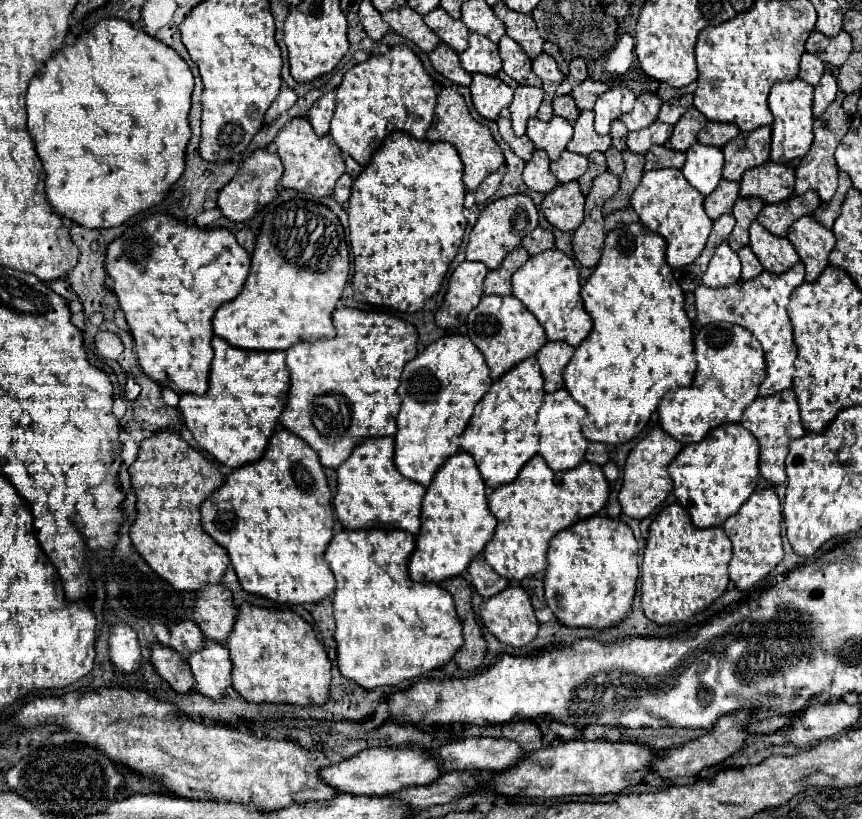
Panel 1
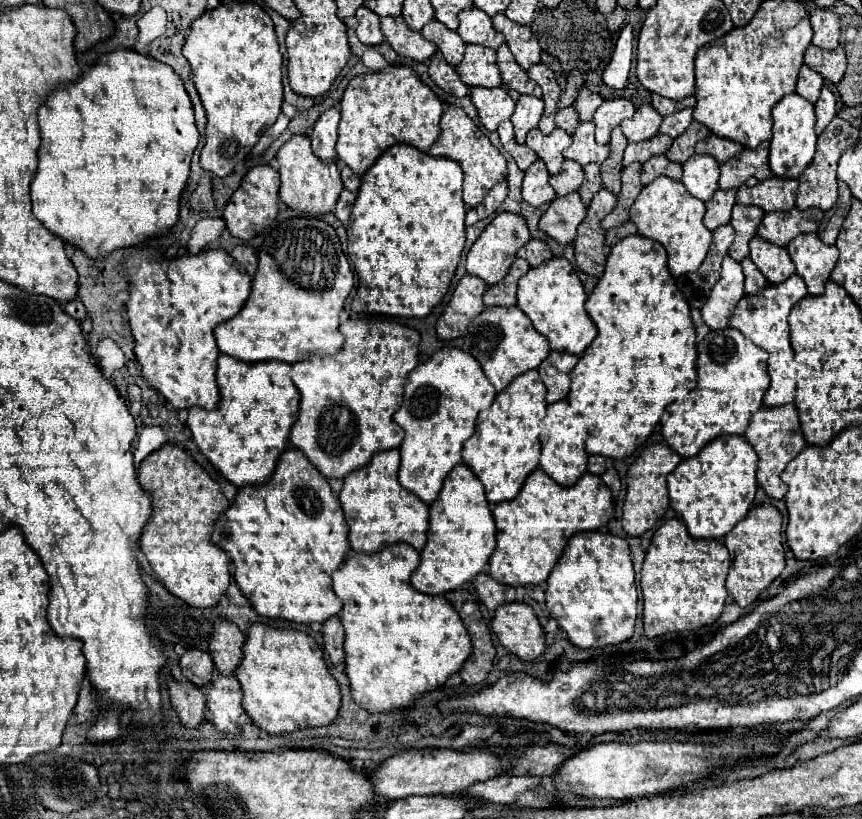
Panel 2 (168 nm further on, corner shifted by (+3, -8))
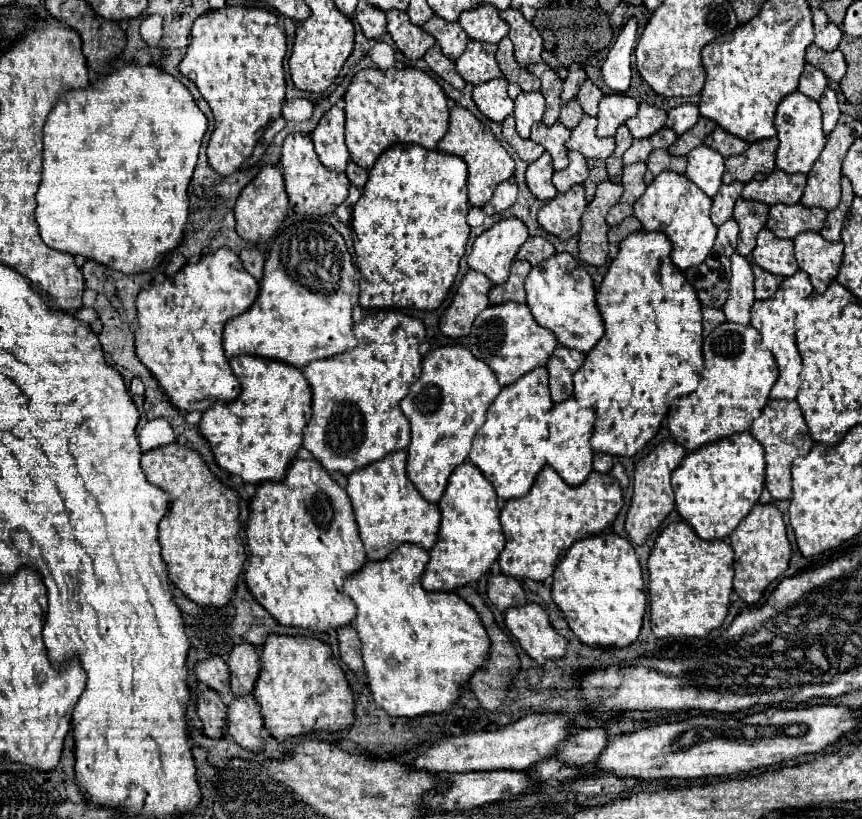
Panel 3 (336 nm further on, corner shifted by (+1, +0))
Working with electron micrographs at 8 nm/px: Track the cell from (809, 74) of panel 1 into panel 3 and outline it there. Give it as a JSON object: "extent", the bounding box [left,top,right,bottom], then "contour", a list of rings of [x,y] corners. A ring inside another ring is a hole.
{"extent":[798,64,828,100],"contour":[[[806,64],[804,72],[802,72],[802,76],[800,76],[798,92],[806,94],[806,96],[812,98],[812,100],[818,100],[818,98],[822,96],[824,88],[826,88],[826,82],[828,82],[828,78],[826,78],[826,74],[824,74],[822,70],[818,70],[816,66]]]}

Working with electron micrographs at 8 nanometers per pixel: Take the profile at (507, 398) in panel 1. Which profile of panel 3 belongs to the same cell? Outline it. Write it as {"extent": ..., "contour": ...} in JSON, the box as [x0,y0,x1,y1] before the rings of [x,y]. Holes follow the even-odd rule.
{"extent":[468,368,552,500],"contour":[[[536,368],[514,384],[504,386],[500,396],[490,404],[486,412],[486,422],[474,436],[474,444],[468,460],[490,478],[496,494],[504,500],[524,496],[536,474],[548,464],[552,454],[550,430],[548,430],[548,410],[552,408],[550,390],[548,390],[548,372],[546,368]]]}

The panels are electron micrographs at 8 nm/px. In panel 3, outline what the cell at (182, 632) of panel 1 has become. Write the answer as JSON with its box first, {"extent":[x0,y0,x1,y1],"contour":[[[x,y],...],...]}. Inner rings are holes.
{"extent":[194,656,228,694],"contour":[[[212,656],[208,660],[200,660],[194,666],[194,674],[200,682],[204,682],[208,688],[216,690],[218,694],[228,694],[228,666],[220,656]]]}

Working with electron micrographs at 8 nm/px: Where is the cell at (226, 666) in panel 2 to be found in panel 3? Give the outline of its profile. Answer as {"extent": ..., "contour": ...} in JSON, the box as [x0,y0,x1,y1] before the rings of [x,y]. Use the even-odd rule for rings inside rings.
{"extent":[228,640,260,692],"contour":[[[242,640],[240,644],[234,644],[230,656],[228,656],[228,668],[230,668],[230,688],[232,692],[252,692],[254,680],[260,670],[258,650]]]}

